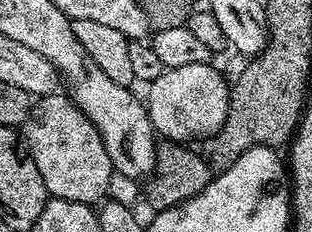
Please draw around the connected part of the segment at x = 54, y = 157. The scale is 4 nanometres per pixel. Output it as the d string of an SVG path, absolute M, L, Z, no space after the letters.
M63 92L47 93L44 97L33 100L32 109L22 126L22 140L34 159L34 167L38 167L38 175L42 175L42 183L46 183L49 198L70 199L74 203L86 203L90 206L105 200L114 172L110 155L106 155L106 147L102 143L102 135L98 135L98 127L94 127L94 123L90 123L86 114Z

